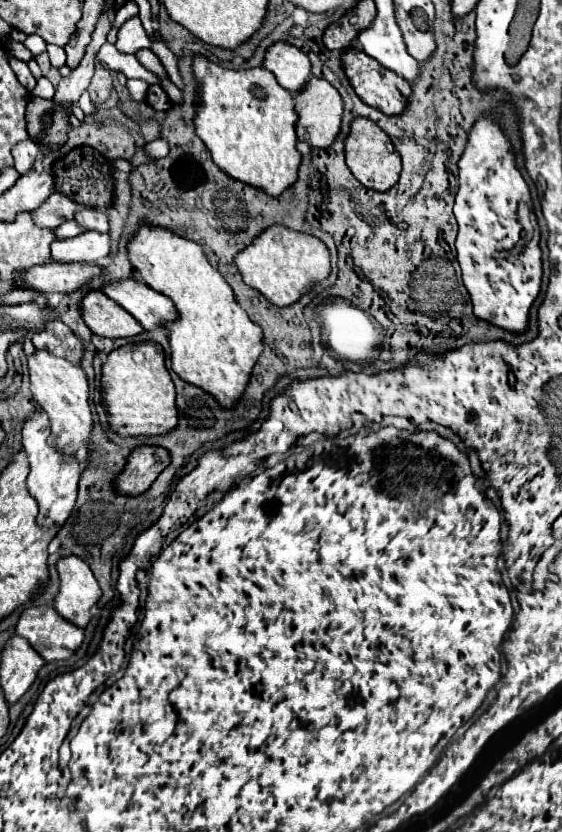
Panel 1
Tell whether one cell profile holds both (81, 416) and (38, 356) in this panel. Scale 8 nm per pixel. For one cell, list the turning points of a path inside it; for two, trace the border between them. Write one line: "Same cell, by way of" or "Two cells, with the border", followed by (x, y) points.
Same cell, by way of (79, 412), (66, 410)

